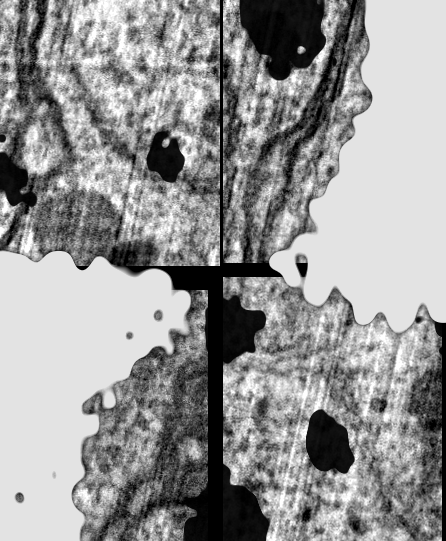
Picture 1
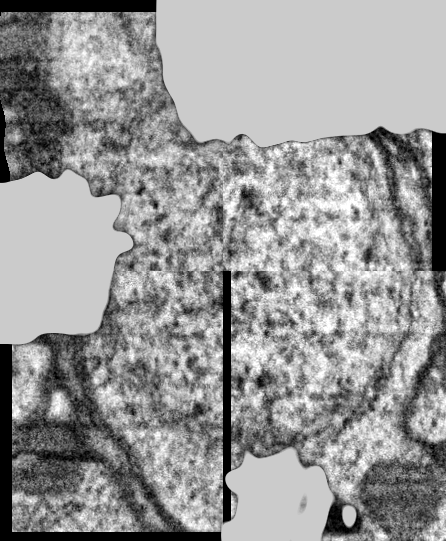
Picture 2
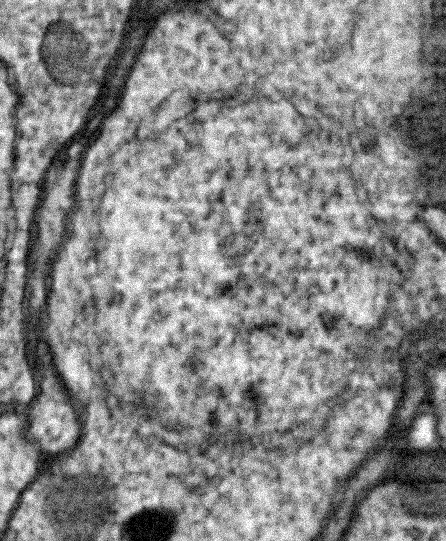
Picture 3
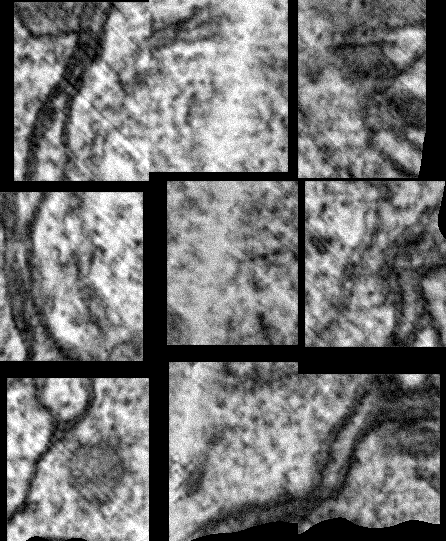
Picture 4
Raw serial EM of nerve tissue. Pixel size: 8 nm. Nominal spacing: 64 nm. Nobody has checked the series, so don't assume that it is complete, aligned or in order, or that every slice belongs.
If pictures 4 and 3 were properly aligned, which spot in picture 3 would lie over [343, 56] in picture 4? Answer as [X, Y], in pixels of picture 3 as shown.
[399, 128]

